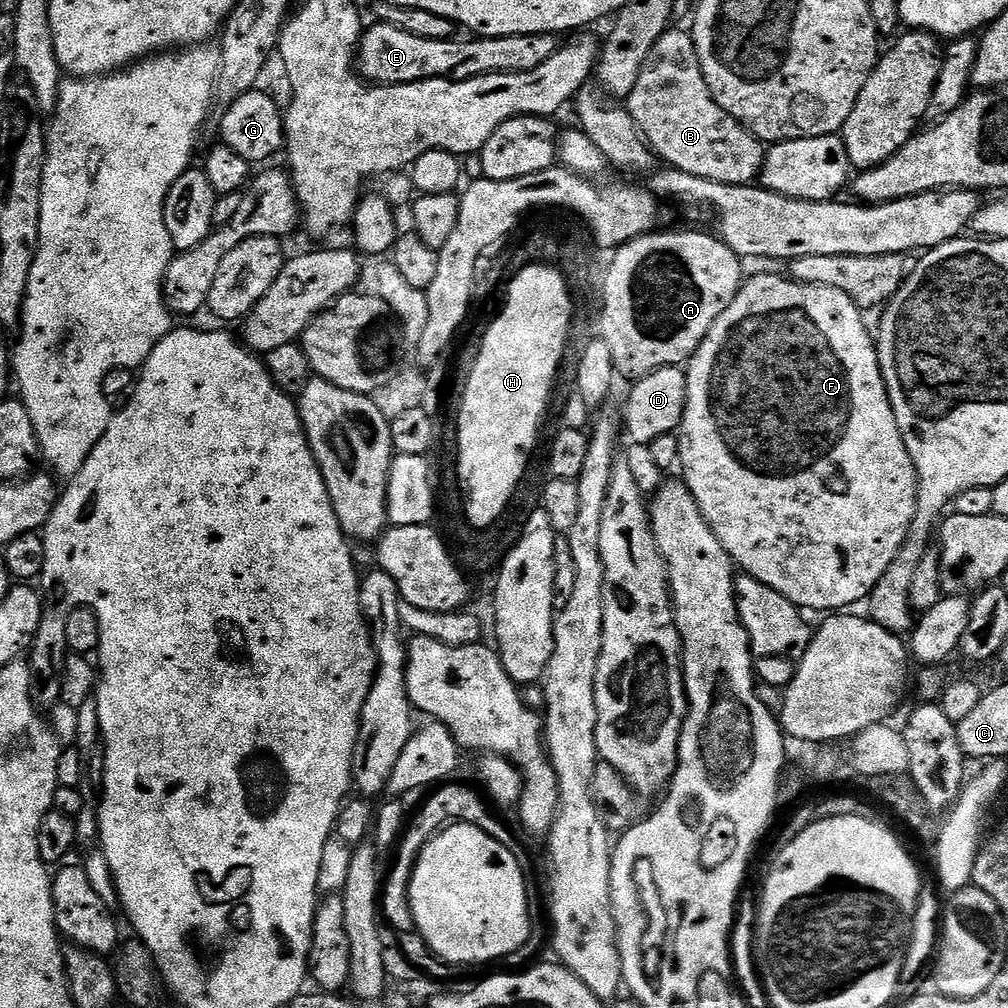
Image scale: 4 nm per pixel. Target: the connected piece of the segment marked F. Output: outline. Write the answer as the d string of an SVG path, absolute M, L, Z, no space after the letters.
M756 276L753 280L751 277L745 279L744 283L740 285L740 292L734 298L734 302L730 302L730 306L726 306L726 310L722 310L718 322L714 322L714 326L710 326L710 334L706 334L706 338L701 342L698 350L686 364L686 375L688 378L686 382L686 406L684 407L684 417L680 419L680 427L678 429L678 437L680 436L680 464L684 467L682 479L688 485L694 502L698 502L698 510L702 514L702 518L706 518L714 538L718 538L718 542L722 542L722 546L726 550L728 557L732 559L733 565L743 575L758 578L758 582L770 586L770 590L778 590L778 594L782 594L782 598L786 598L791 604L795 604L801 610L813 608L816 612L824 612L823 614L832 614L837 610L848 610L851 609L848 608L851 604L856 604L859 600L860 603L867 601L868 596L878 582L878 578L882 578L882 574L886 574L886 566L890 566L890 562L894 562L894 554L898 554L902 542L908 537L912 519L916 516L916 467L906 450L906 442L902 442L902 434L898 430L898 422L894 418L894 410L890 406L890 398L882 378L882 370L878 362L878 354L876 353L876 342L873 333L868 333L868 328L864 325L864 316L865 313L861 308L846 294L842 294L842 290L834 290L830 286L797 284L791 278L783 280L780 276Z

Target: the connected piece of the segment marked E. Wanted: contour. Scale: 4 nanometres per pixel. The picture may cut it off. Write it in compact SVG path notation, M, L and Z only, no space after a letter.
M376 22L373 25L373 28L363 29L354 68L365 81L376 86L417 84L437 78L478 78L495 72L529 72L542 66L542 62L556 53L558 47L557 37L551 32L468 38L472 40L435 40L406 34L406 30L393 24Z

